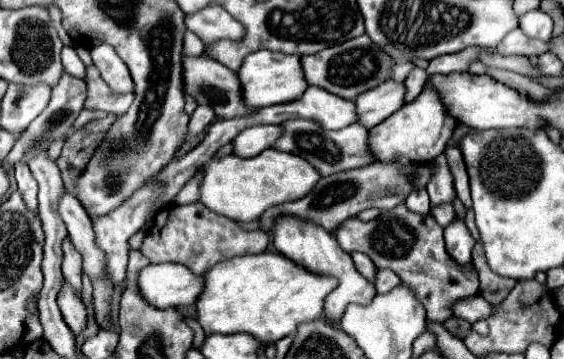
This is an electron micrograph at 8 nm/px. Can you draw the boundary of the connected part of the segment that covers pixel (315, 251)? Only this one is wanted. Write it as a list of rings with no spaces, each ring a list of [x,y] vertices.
[[[282,216],[276,222],[272,236],[274,236],[276,250],[280,254],[288,256],[292,262],[298,262],[302,268],[308,268],[308,272],[316,272],[322,276],[336,276],[338,286],[324,300],[324,318],[332,320],[332,324],[338,326],[348,304],[370,304],[372,298],[376,296],[374,284],[368,284],[368,280],[364,280],[364,276],[360,276],[360,272],[356,272],[356,266],[352,264],[350,254],[344,252],[336,244],[336,238],[330,232],[326,232],[324,228],[318,228],[316,224],[294,218],[294,216]]]

